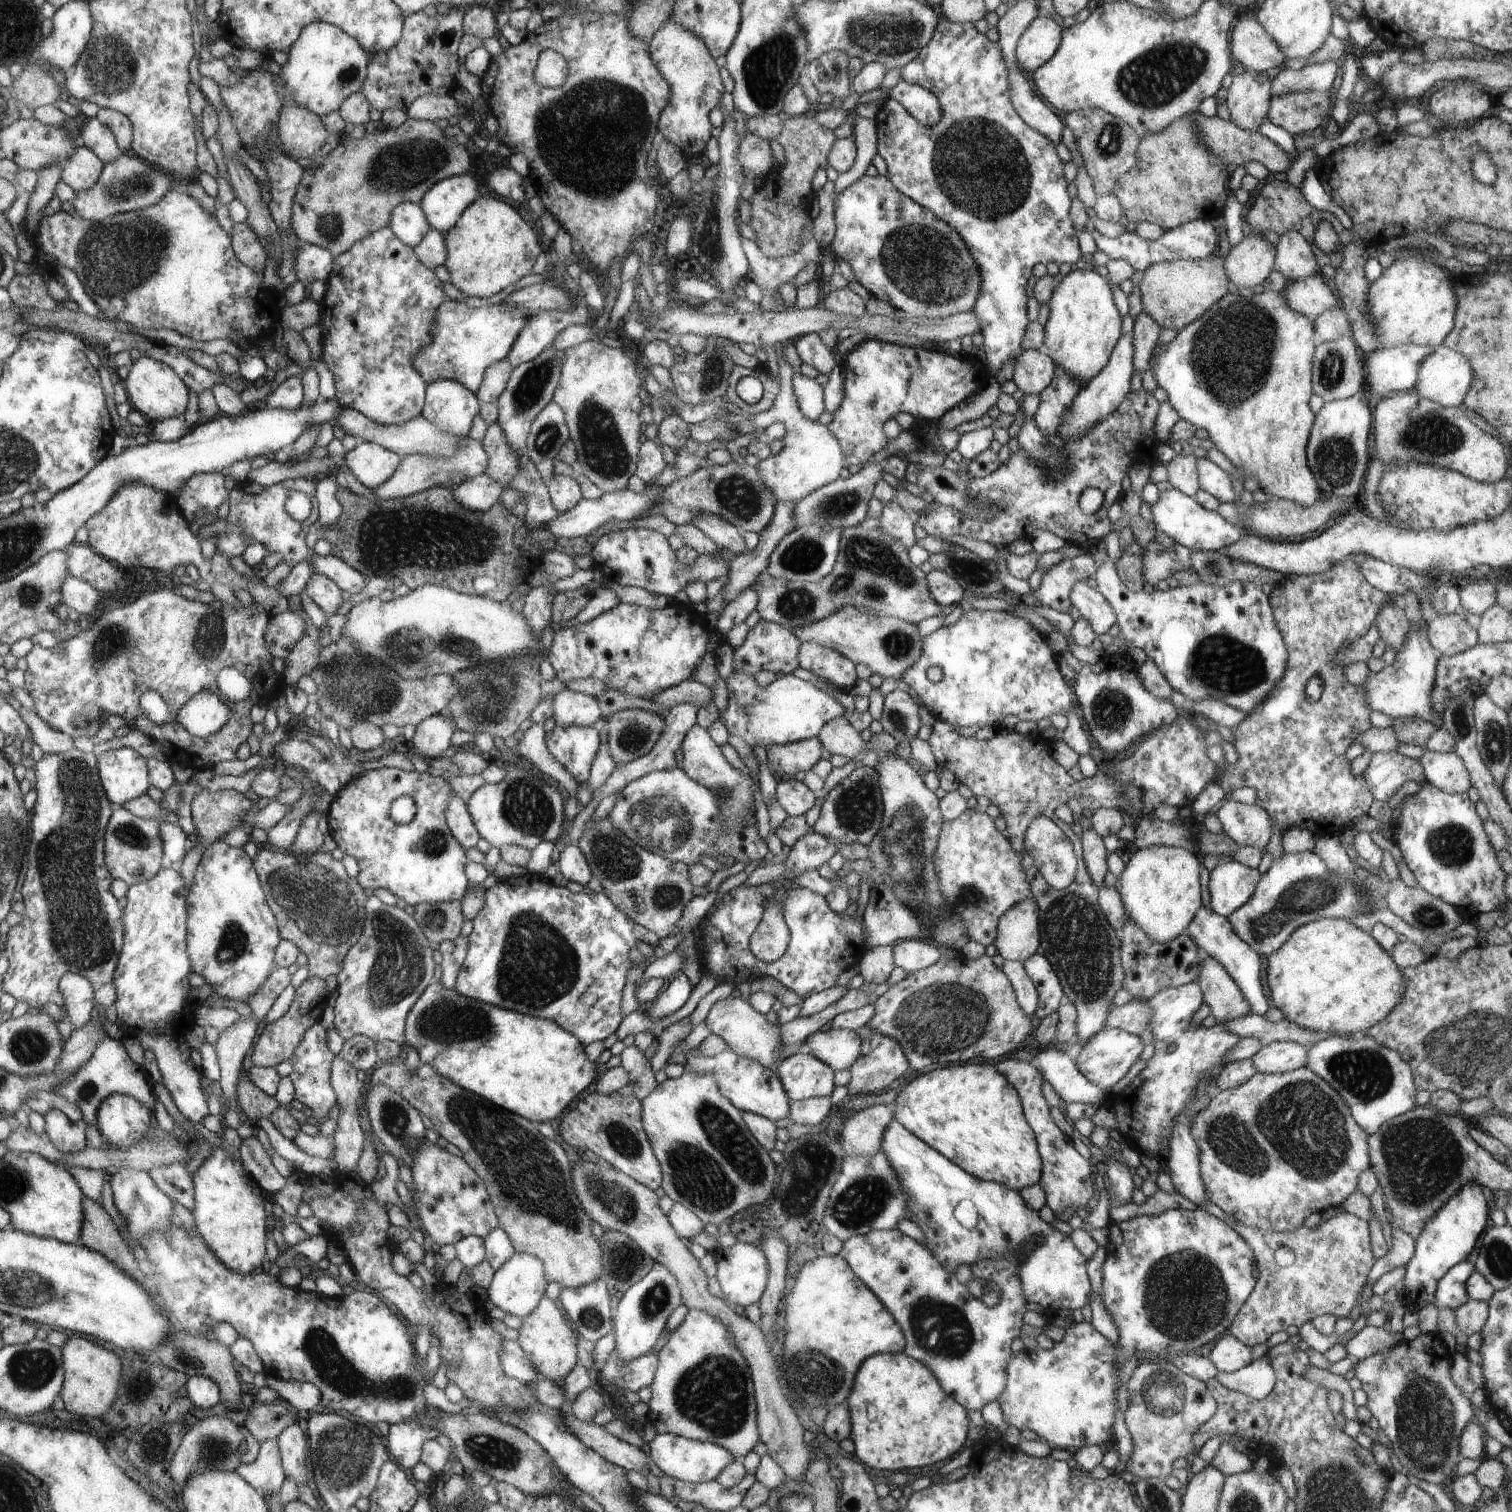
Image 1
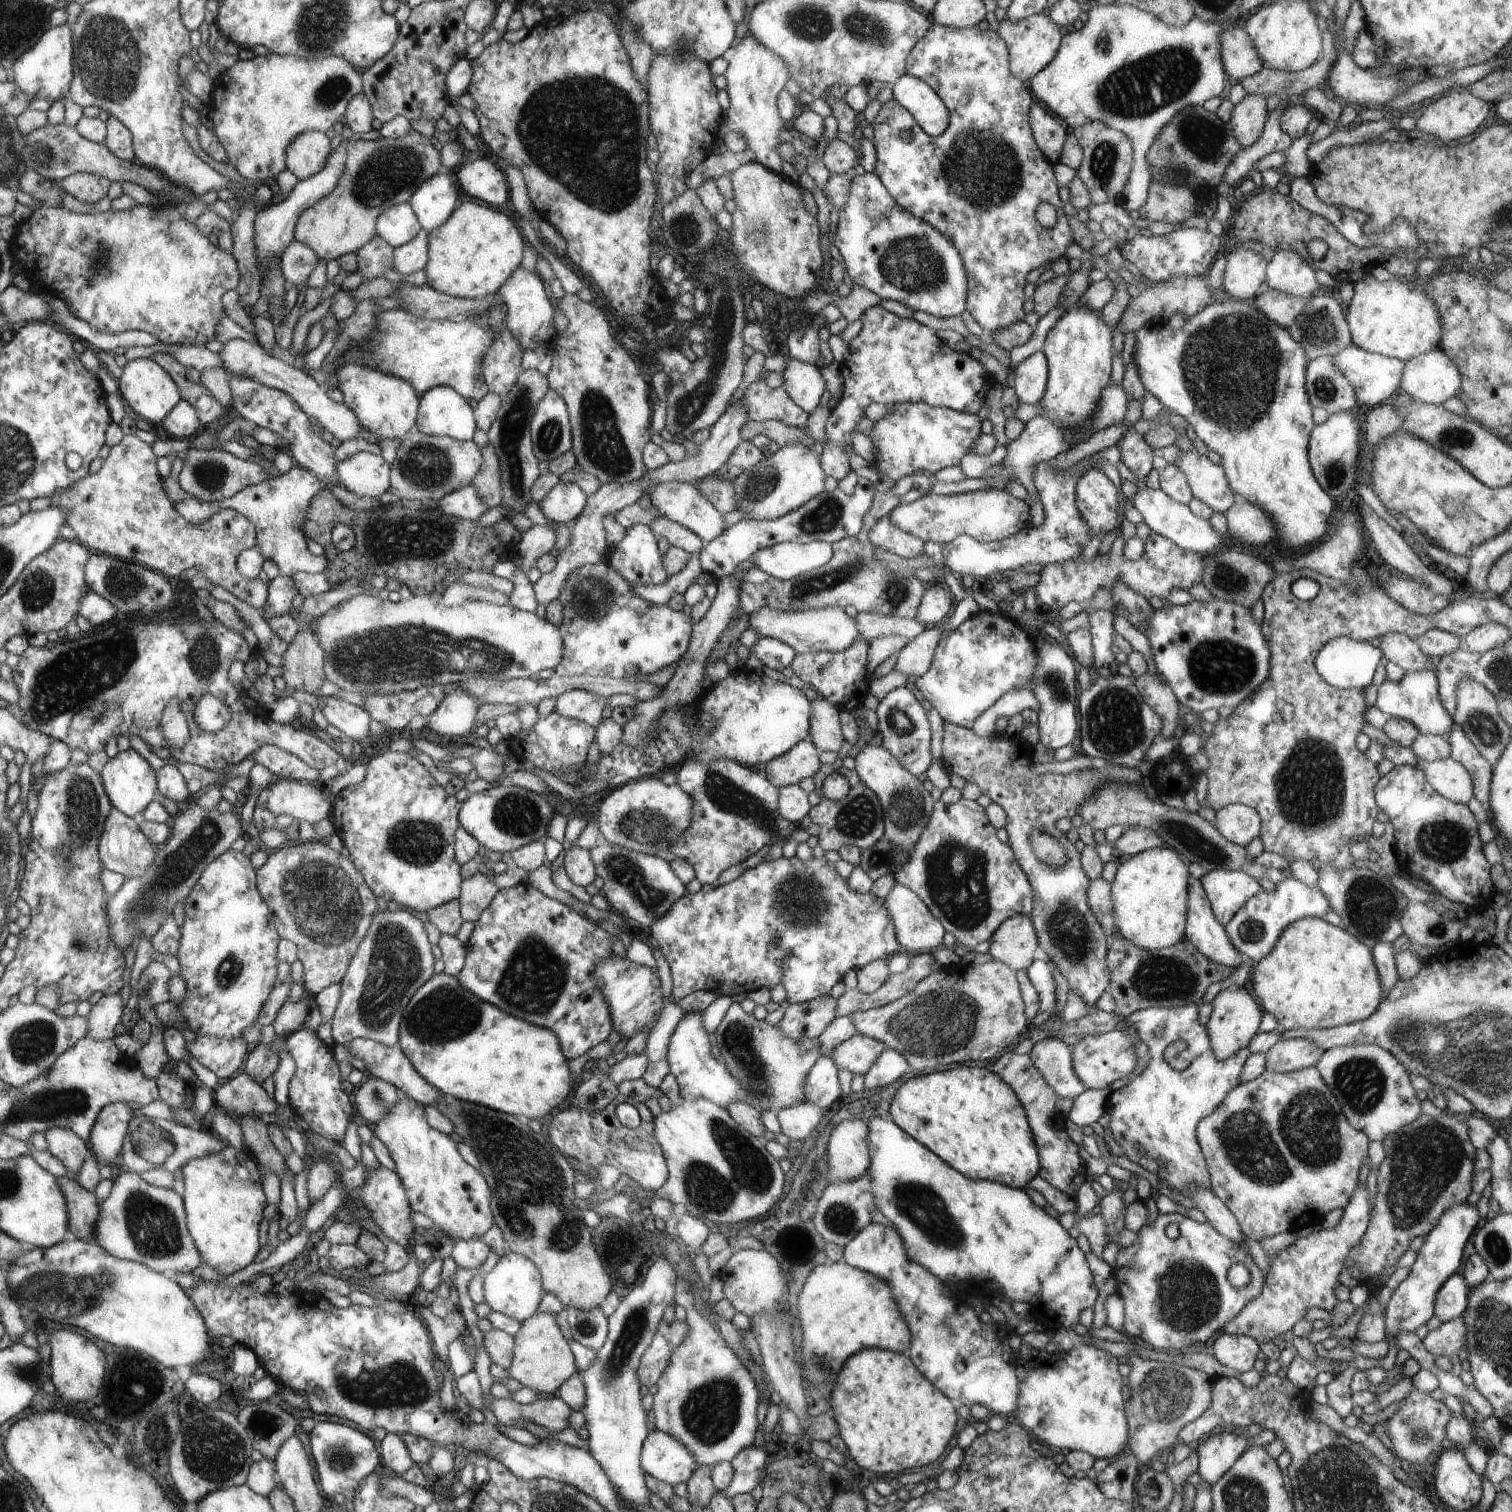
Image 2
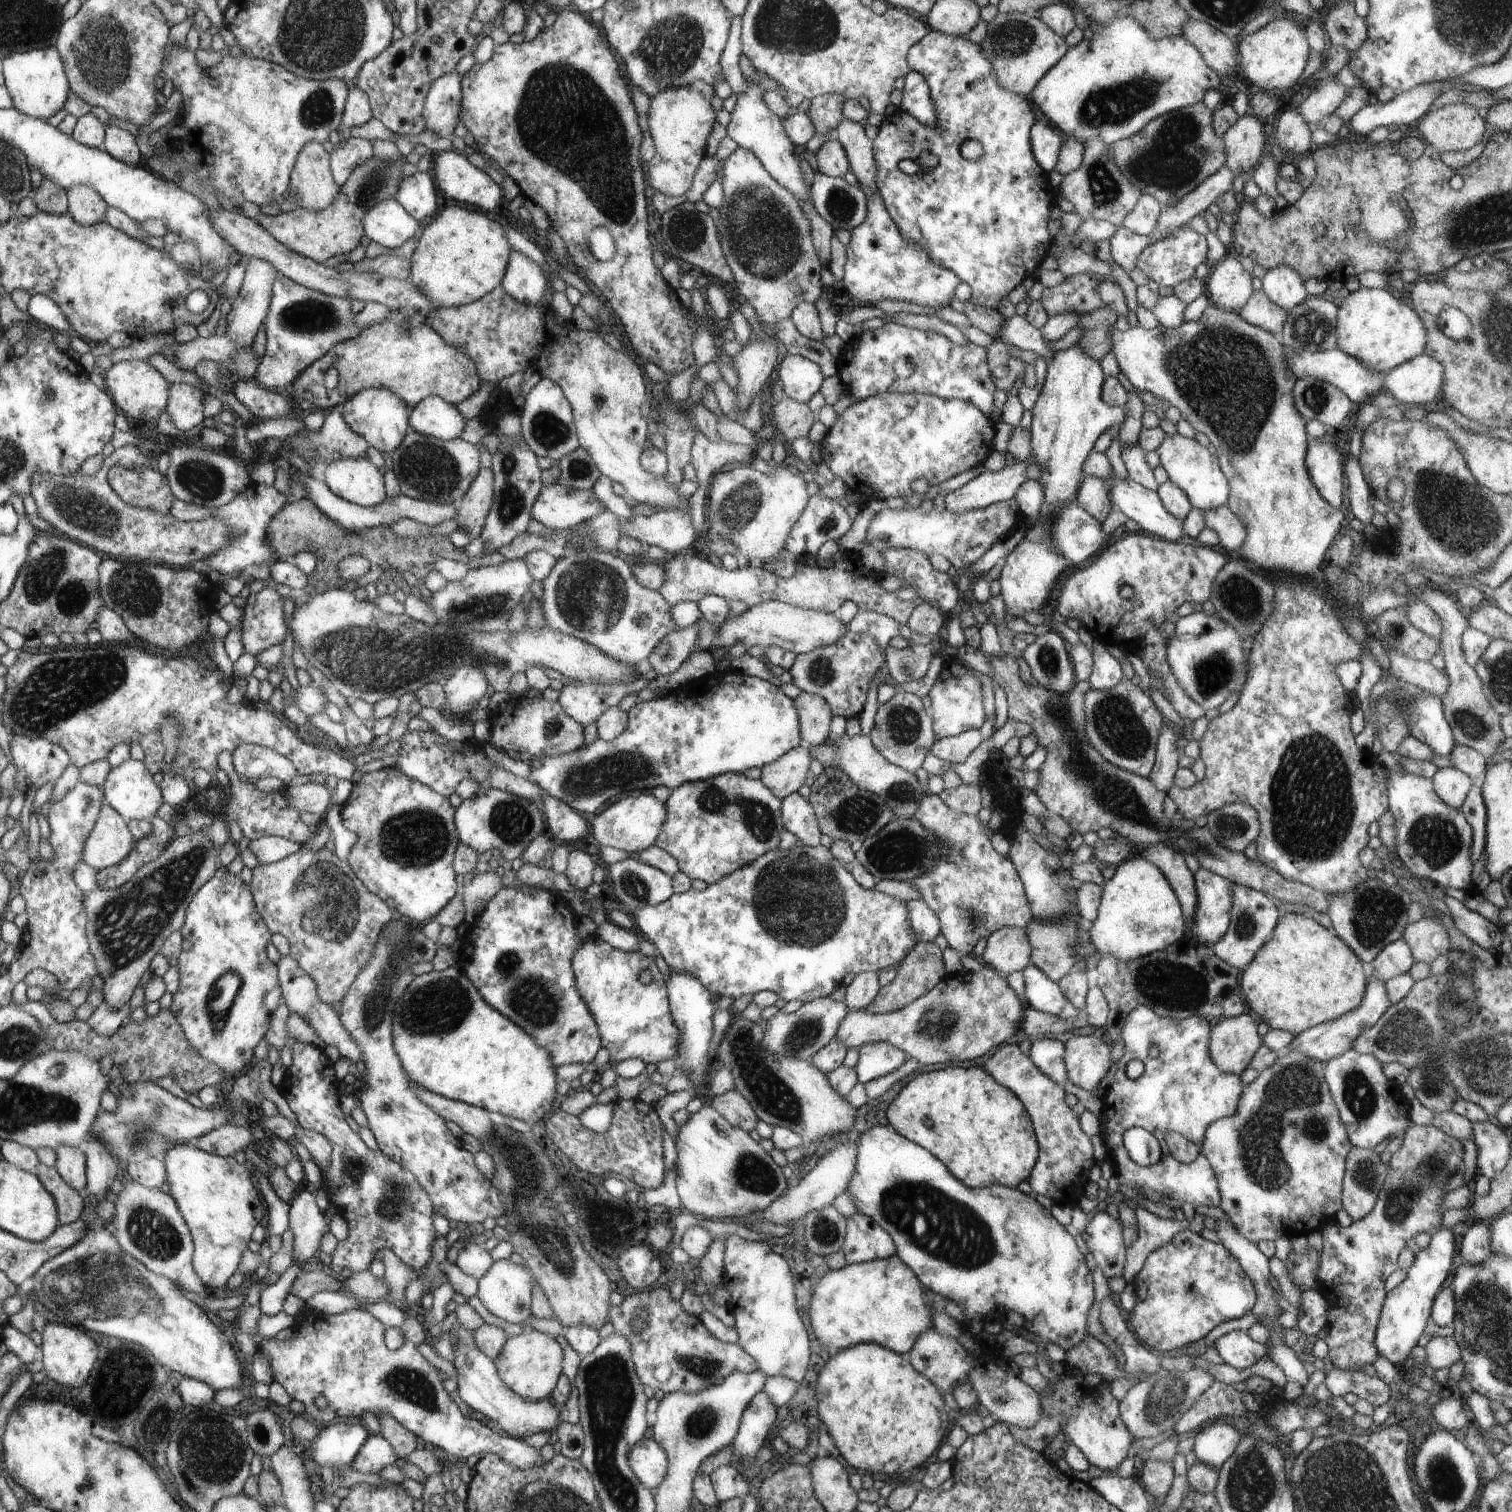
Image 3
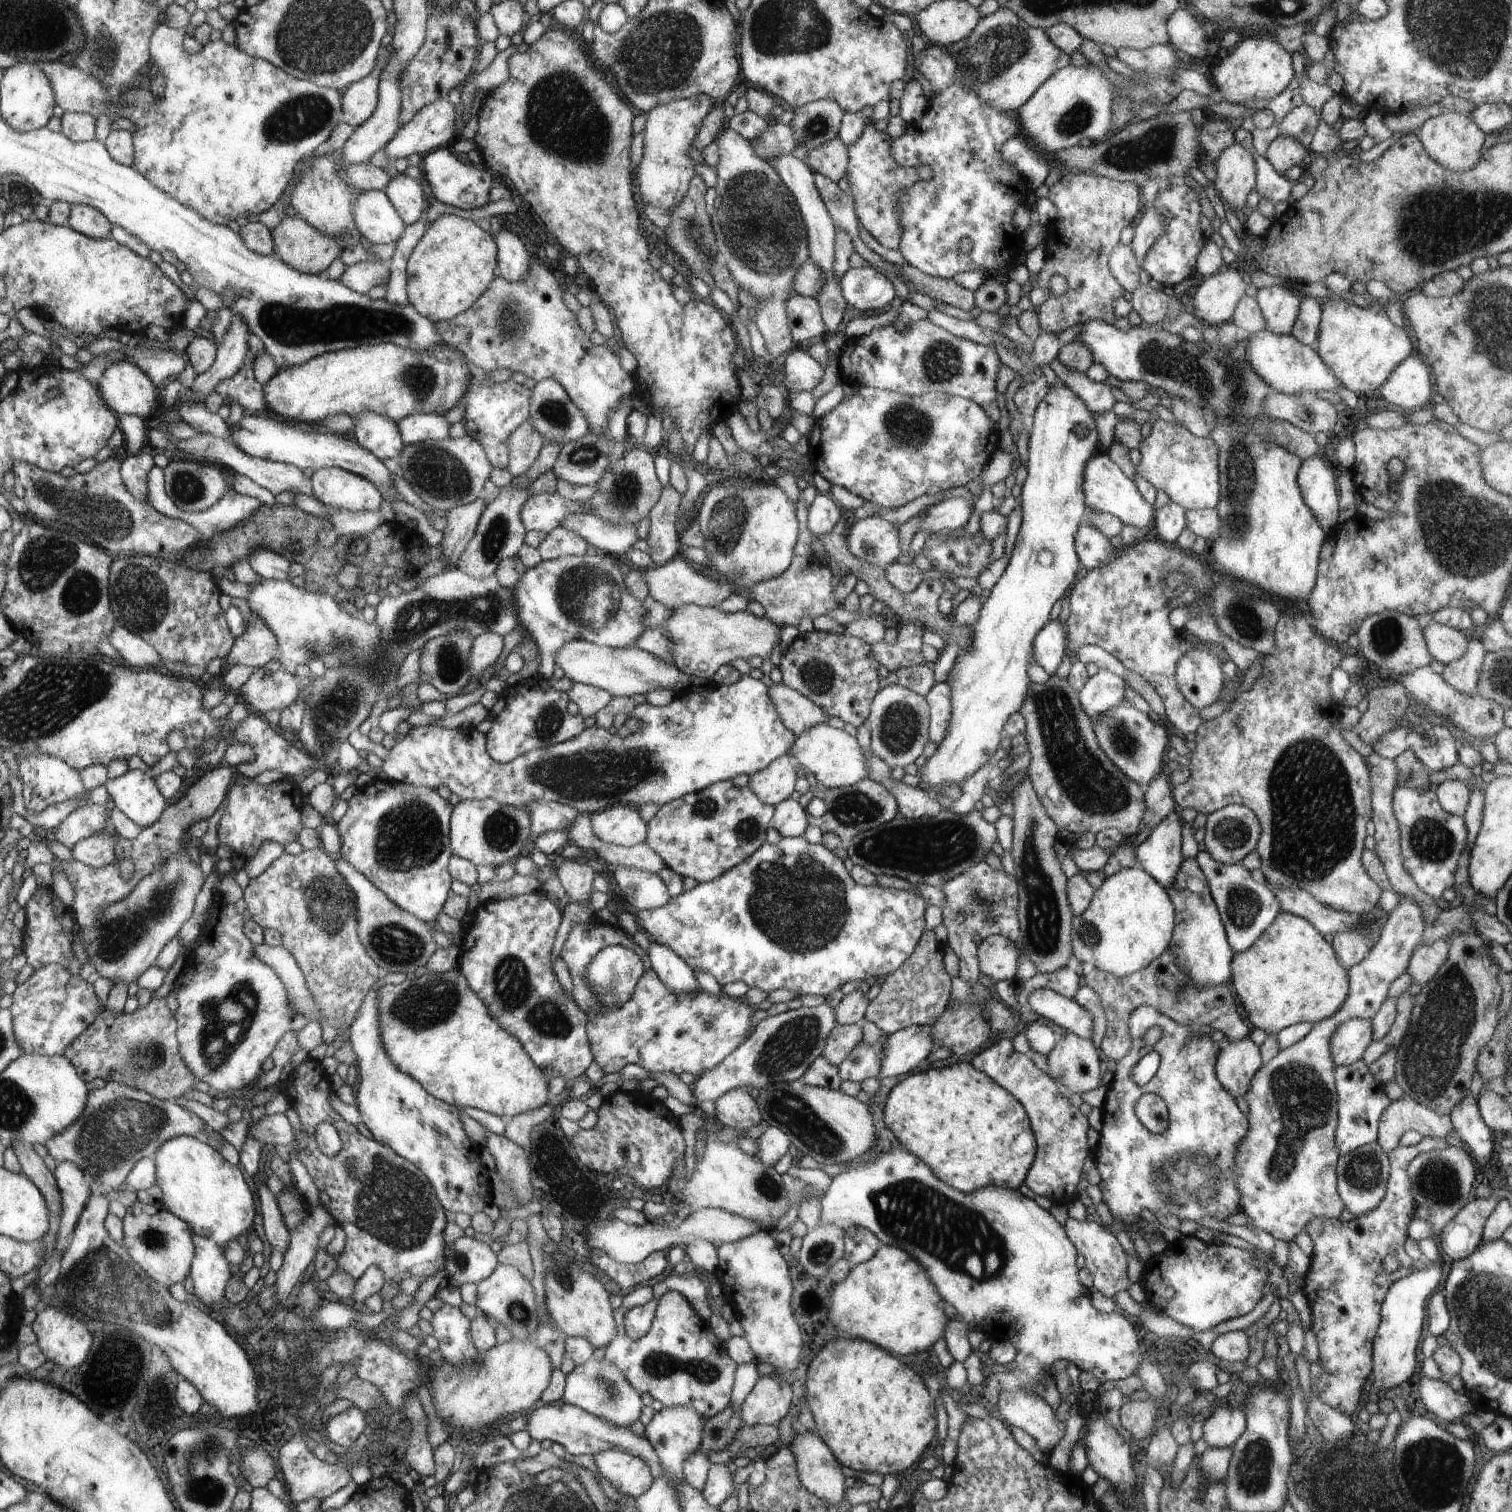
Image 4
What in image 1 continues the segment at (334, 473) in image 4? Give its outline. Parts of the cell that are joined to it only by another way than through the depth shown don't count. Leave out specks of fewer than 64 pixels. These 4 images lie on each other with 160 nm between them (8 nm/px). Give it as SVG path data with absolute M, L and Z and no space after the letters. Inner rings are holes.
M362 442L345 455L346 468L368 489L387 482L403 464L404 458L387 447Z

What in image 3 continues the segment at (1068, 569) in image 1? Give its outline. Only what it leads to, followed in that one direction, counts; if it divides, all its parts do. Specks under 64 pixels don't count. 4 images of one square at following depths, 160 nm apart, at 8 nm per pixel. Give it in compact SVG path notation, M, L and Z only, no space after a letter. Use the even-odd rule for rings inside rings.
M1121 532L1110 542L1102 551L1102 554L1094 557L1093 560L1084 566L1073 568L1070 577L1062 590L1058 599L1057 610L1062 616L1076 618L1082 627L1089 629L1093 638L1104 645L1116 645L1127 654L1140 656L1146 665L1150 676L1158 678L1162 682L1161 692L1174 706L1183 719L1198 720L1205 716L1205 710L1196 704L1178 684L1170 665L1167 661L1167 640L1166 635L1162 634L1160 626L1167 618L1176 612L1186 601L1207 603L1210 600L1211 586L1217 572L1230 560L1228 554L1220 554L1216 550L1205 548L1197 541L1176 540L1174 542L1163 538L1149 535L1148 533L1139 534L1138 532ZM1123 586L1130 586L1134 591L1132 598L1123 598L1120 594Z

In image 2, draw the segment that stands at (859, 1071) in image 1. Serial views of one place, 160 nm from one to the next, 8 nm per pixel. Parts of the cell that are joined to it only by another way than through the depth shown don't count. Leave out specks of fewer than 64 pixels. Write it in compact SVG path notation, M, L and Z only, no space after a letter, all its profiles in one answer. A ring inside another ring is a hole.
M885 1047L884 1053L872 1064L872 1069L863 1075L865 1094L876 1092L876 1088L886 1087L902 1078L908 1072L908 1064L906 1056Z

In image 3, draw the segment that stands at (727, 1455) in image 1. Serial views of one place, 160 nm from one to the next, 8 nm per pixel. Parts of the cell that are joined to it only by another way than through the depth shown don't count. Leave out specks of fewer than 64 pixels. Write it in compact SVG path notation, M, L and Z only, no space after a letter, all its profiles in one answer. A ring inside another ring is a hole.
M644 1438L631 1450L630 1466L645 1487L656 1490L657 1486L666 1480L670 1458L660 1443Z

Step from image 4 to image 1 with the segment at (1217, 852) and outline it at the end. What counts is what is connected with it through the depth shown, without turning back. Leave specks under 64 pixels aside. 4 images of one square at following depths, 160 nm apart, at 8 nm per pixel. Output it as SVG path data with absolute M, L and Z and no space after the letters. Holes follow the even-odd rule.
M1226 800L1215 813L1223 832L1237 845L1267 850L1274 824L1270 814L1260 806Z

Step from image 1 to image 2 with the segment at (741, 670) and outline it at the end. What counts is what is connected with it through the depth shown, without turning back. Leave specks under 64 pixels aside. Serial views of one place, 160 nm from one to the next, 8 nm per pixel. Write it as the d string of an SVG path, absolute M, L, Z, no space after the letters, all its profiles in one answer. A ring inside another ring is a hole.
M760 636L750 650L754 653L752 663L778 671L784 666L790 666L792 658L797 654L787 643L768 636Z

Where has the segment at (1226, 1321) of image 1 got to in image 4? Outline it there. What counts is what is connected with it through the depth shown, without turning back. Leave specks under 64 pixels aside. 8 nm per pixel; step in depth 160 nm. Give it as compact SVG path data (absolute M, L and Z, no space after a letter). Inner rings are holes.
M1183 1235L1173 1243L1168 1242L1162 1254L1153 1255L1140 1278L1140 1284L1145 1289L1147 1302L1154 1305L1158 1312L1195 1331L1210 1331L1222 1321L1248 1314L1264 1298L1269 1286L1269 1268L1269 1262L1258 1258L1252 1251L1231 1245L1218 1245L1216 1242L1207 1243L1195 1236Z

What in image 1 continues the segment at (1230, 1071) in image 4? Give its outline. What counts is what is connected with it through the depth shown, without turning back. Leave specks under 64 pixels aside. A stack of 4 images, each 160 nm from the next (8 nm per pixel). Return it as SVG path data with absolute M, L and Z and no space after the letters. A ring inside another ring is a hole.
M1200 952L1200 970L1198 980L1203 993L1204 1003L1210 1007L1216 1023L1222 1024L1232 1018L1251 1014L1250 1006L1242 990L1226 972L1218 960Z

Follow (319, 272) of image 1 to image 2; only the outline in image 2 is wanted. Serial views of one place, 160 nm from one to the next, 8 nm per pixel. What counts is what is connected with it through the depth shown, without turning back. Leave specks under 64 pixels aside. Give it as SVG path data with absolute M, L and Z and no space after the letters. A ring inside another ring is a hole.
M318 49L313 53L314 56L308 56L307 52L305 56L292 56L292 54L278 55L268 52L265 56L256 56L252 60L238 60L232 68L224 70L216 78L217 92L215 93L215 100L209 105L210 110L212 110L212 122L214 122L214 131L210 136L214 142L217 142L226 151L224 155L224 157L228 158L226 162L232 164L240 175L248 181L256 182L277 179L278 174L287 169L286 157L288 146L291 146L291 143L301 133L307 132L308 130L328 132L347 113L347 106L351 103L352 98L360 94L360 92L363 92L363 74L352 66L346 58L340 58L340 54L321 55ZM294 240L284 252L280 263L282 266L282 274L288 282L292 282L299 290L306 291L305 287L312 271L322 260L310 246L304 246Z

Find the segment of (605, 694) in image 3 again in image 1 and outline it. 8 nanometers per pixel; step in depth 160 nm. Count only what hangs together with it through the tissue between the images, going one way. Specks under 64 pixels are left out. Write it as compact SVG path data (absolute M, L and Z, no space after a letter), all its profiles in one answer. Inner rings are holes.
M569 689L552 696L552 710L556 726L593 727L603 717L596 697Z

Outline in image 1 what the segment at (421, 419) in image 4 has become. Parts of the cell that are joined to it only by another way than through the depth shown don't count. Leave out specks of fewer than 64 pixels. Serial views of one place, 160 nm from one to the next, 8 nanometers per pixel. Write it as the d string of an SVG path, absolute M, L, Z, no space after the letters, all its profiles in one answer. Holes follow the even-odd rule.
M440 378L428 384L421 416L434 422L442 432L468 435L480 405L476 394L466 386L456 380Z

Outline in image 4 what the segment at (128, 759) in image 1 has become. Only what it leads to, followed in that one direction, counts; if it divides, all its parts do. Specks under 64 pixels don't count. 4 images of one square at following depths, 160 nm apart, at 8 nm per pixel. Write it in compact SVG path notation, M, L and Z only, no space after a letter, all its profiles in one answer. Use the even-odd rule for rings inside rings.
M128 769L119 777L110 777L104 783L110 798L134 824L146 828L155 824L166 809L166 796L159 790L150 773L144 773L139 769Z

